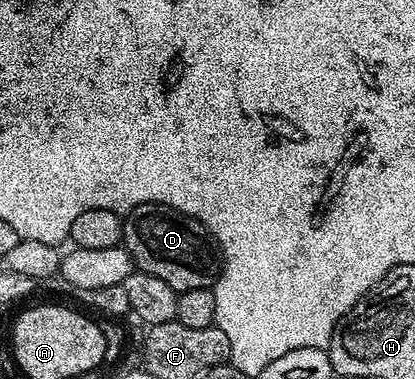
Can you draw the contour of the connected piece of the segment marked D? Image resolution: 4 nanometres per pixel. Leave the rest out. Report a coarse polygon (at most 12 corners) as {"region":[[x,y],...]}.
{"region":[[131,209],[121,242],[136,270],[178,293],[212,288],[221,249],[198,219]]}

